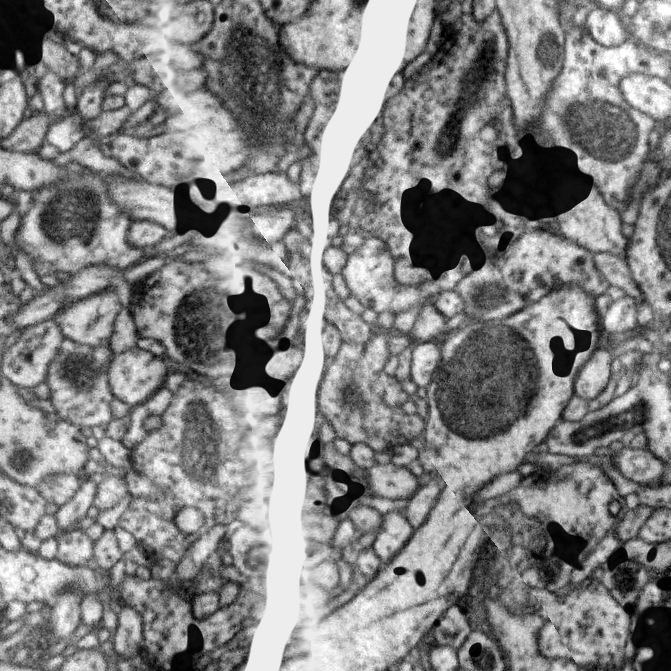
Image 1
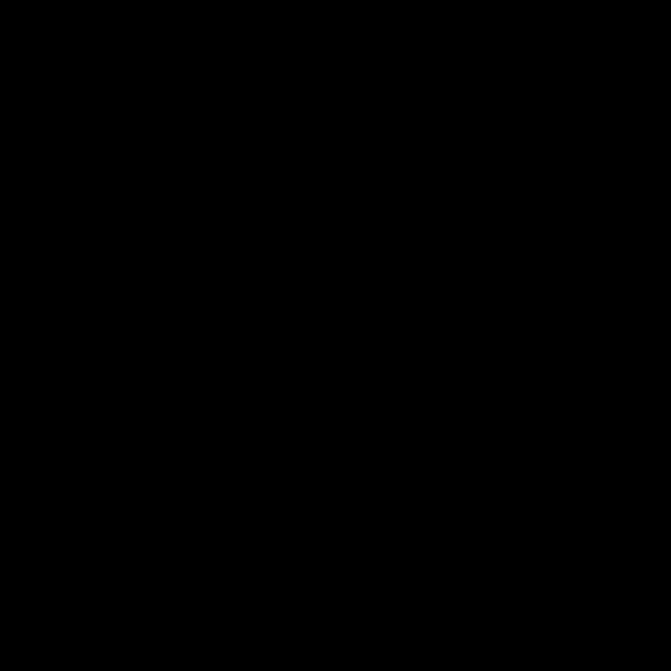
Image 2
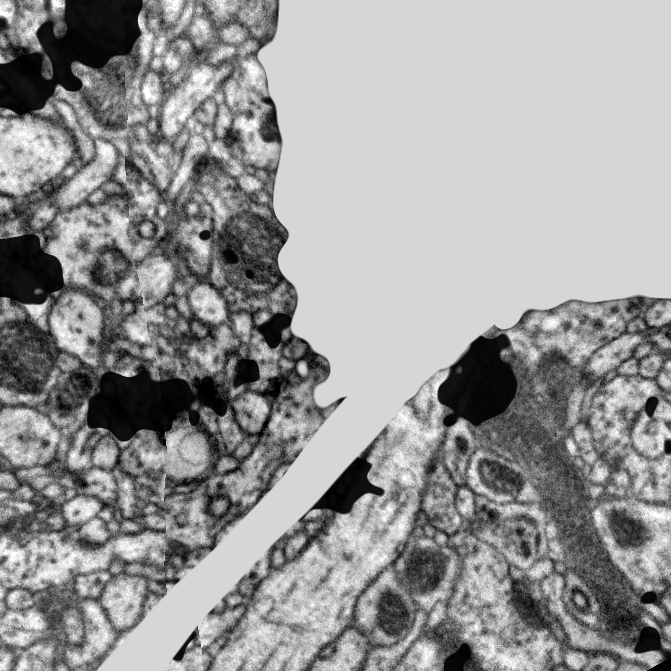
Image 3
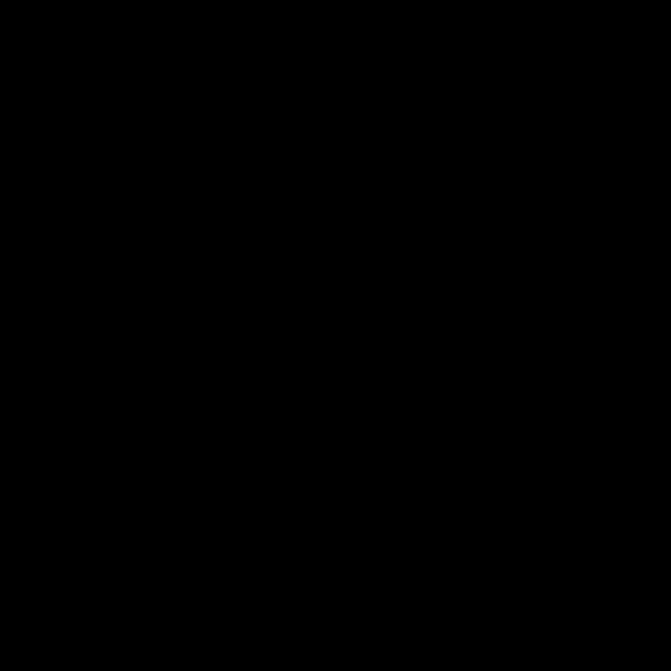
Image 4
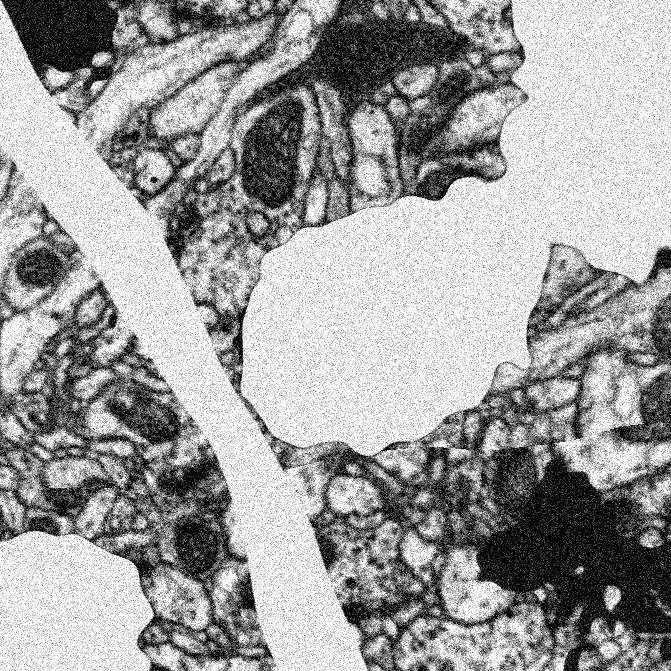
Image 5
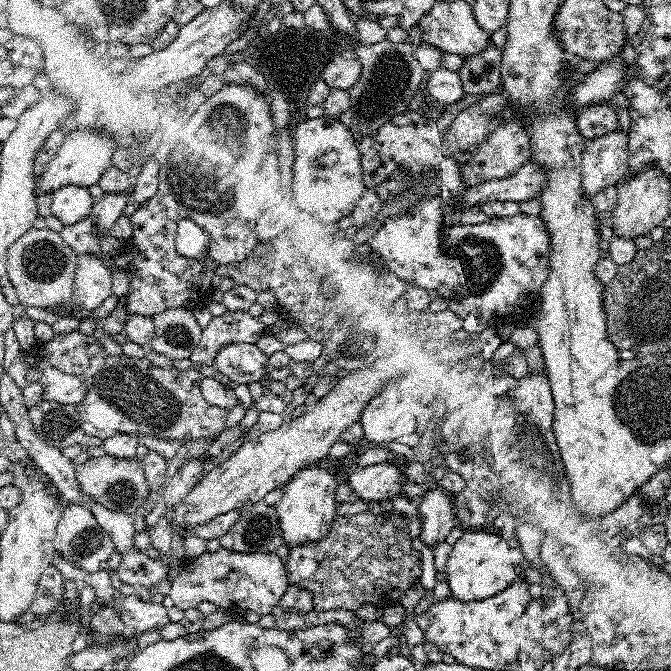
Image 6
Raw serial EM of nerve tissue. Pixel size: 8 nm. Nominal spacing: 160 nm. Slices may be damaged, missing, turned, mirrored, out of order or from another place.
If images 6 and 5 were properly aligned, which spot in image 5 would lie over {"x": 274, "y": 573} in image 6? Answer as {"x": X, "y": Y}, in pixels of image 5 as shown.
{"x": 203, "y": 601}

